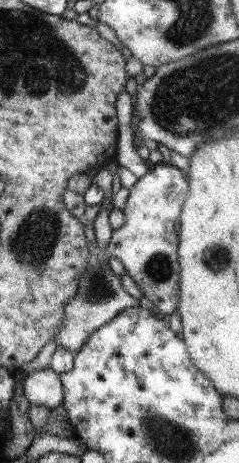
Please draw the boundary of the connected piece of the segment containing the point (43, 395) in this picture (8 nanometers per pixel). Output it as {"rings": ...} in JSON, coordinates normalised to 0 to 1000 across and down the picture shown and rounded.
{"rings":[[[197,793],[121,806],[96,819],[96,847],[126,870],[222,886],[268,864],[268,829],[251,806]]]}

